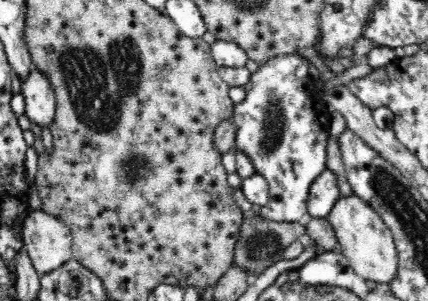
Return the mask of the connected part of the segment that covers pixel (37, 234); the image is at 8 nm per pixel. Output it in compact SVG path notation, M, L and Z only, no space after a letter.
M30 209L20 232L32 265L40 276L62 267L72 258L70 228L42 209Z

